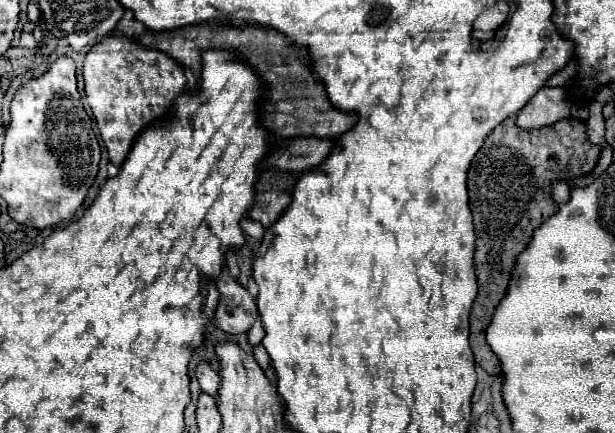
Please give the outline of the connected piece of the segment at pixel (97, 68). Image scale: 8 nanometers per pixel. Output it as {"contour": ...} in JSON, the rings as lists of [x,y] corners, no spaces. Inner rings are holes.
{"contour":[[[109,35],[93,45],[85,57],[83,81],[87,103],[97,121],[99,133],[105,141],[109,161],[117,167],[127,159],[133,141],[147,127],[165,119],[177,99],[185,91],[183,67],[169,55],[145,49],[129,37]]]}

